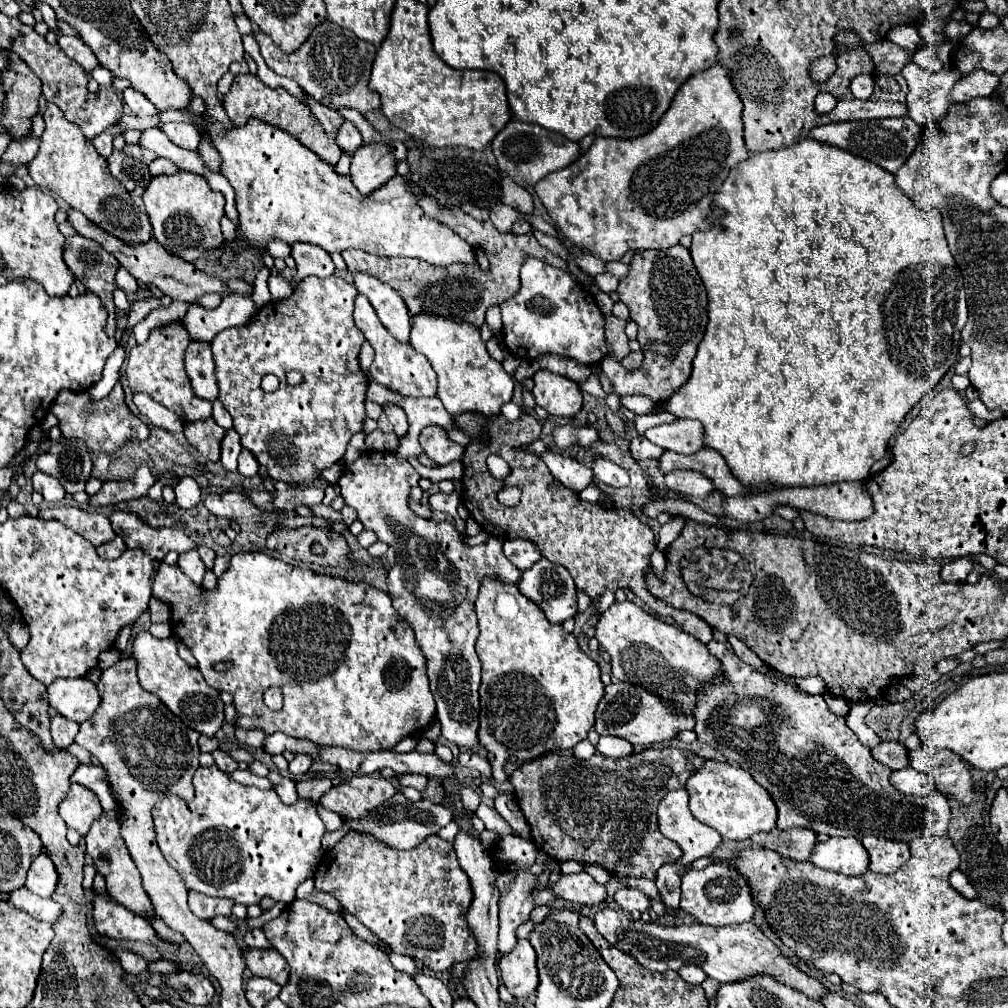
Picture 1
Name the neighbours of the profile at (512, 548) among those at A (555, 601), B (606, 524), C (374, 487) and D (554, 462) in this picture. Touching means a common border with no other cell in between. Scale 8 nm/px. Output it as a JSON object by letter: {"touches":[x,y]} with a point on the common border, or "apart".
{"A":{"touches":[532,564]},"B":{"touches":[529,542]},"C":{"touches":[508,559]},"D":"apart"}

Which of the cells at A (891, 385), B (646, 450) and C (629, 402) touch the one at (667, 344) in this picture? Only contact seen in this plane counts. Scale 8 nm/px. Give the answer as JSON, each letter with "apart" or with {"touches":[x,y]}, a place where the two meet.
{"A":{"touches":[706,324]},"B":"apart","C":{"touches":[639,395]}}

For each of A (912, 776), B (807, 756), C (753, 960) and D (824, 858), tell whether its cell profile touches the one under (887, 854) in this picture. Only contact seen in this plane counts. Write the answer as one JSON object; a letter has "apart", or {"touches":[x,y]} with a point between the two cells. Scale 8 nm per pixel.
{"A":"apart","B":{"touches":[886,838]},"C":"apart","D":{"touches":[866,853]}}

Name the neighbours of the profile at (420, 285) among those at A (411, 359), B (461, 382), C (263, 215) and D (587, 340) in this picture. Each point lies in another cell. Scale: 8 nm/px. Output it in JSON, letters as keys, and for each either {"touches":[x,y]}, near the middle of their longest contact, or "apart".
{"A":"apart","B":{"touches":[447,317]},"C":{"touches":[407,256]},"D":{"touches":[519,273]}}

